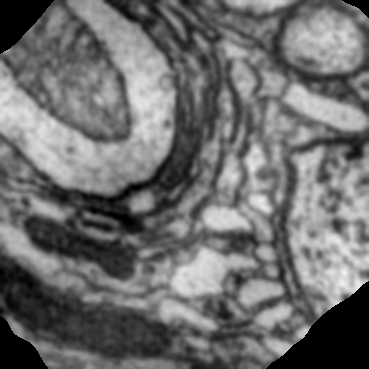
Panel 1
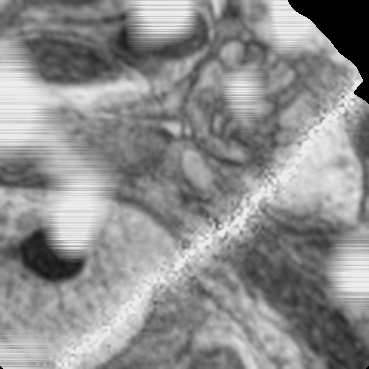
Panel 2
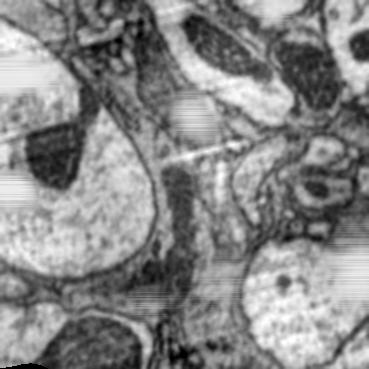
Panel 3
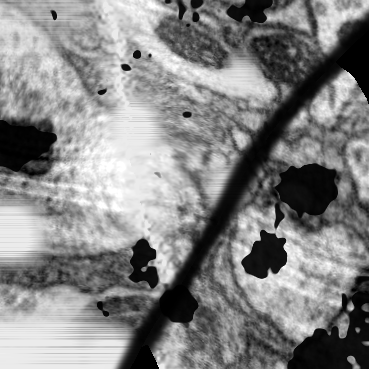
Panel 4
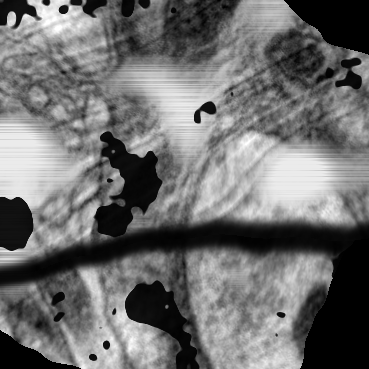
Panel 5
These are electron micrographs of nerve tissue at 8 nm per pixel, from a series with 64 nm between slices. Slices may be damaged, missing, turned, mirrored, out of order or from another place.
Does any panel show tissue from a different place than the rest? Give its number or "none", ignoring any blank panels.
1

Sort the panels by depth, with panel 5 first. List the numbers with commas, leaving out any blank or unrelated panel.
5, 2, 4, 3

